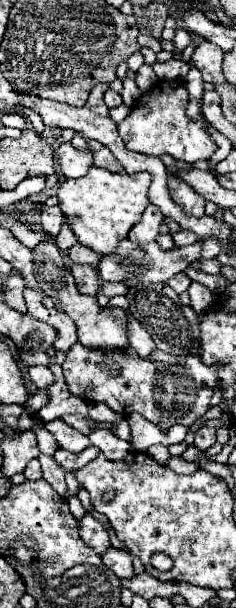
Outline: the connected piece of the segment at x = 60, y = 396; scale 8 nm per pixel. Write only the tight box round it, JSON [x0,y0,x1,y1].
[39,347,89,423]

